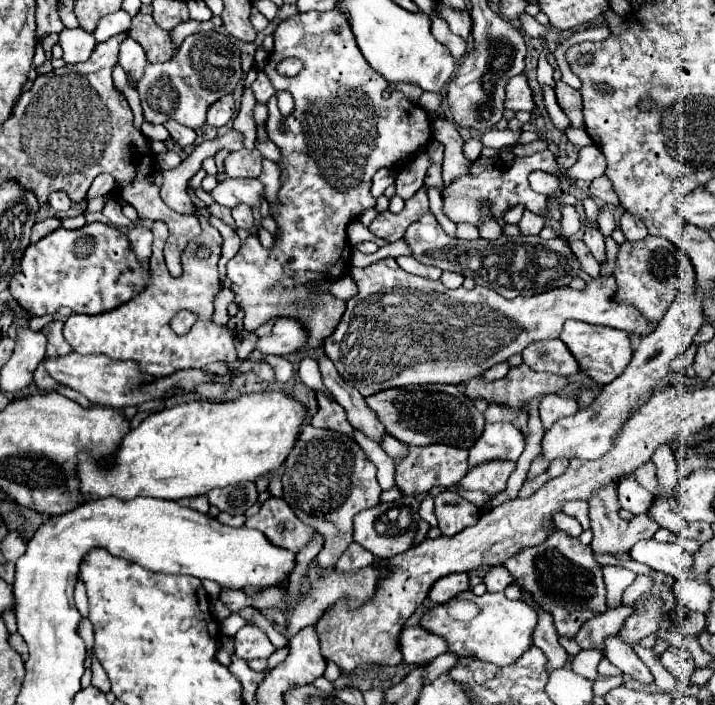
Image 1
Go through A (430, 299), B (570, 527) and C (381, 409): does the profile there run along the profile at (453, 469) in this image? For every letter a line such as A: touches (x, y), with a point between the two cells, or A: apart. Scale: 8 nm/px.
A: apart
B: apart
C: touches (439, 443)

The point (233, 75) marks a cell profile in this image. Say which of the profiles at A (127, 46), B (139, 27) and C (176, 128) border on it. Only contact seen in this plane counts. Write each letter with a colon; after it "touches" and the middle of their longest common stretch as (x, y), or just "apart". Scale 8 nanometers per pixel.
A: touches (142, 73)
B: touches (165, 60)
C: touches (180, 123)

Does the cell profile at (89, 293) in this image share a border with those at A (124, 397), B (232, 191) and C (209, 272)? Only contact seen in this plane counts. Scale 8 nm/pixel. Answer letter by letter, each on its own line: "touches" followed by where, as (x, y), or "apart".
A: apart
B: apart
C: touches (119, 304)

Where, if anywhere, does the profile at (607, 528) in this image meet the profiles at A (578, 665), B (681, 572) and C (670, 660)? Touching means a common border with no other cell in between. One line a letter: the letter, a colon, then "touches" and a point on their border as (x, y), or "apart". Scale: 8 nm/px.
A: apart
B: touches (638, 541)
C: apart

